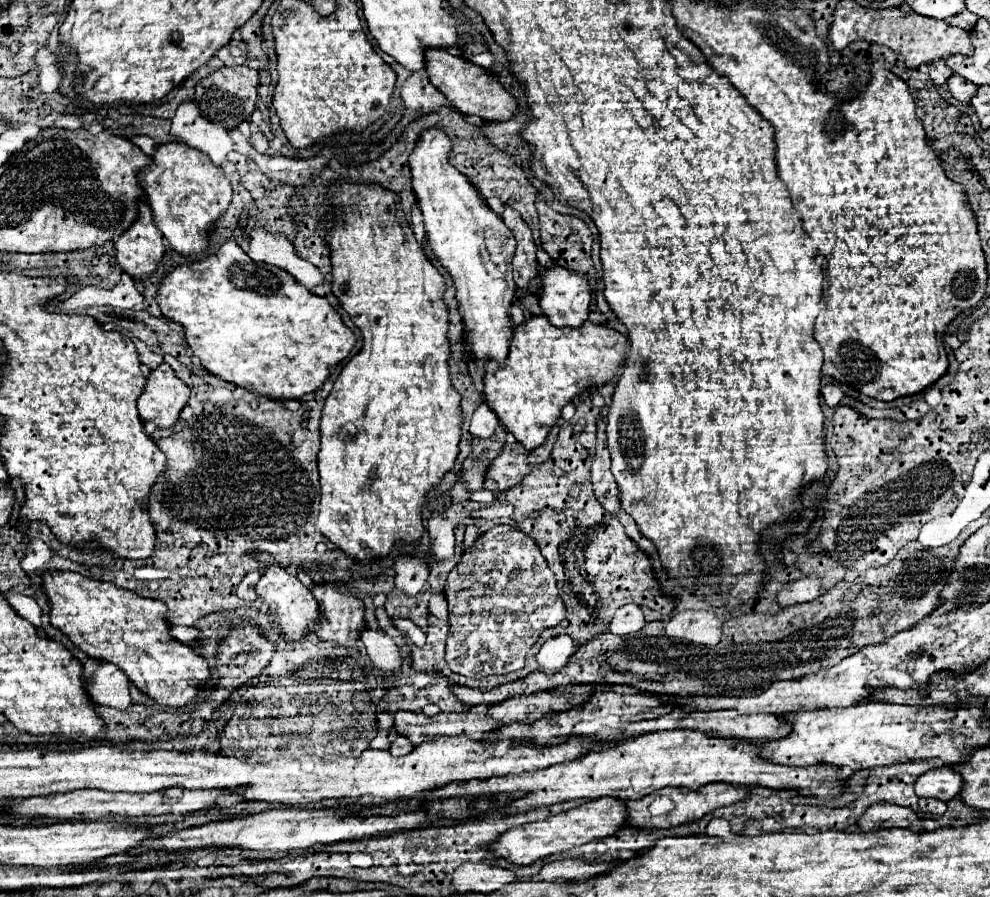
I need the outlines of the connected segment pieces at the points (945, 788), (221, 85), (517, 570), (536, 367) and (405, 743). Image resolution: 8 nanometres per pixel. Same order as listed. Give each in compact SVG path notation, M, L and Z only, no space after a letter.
M952 767L932 769L920 775L914 783L914 791L918 797L934 797L942 801L954 799L962 789L962 777Z
M246 65L222 67L196 83L194 103L198 105L202 117L206 117L208 121L220 123L226 129L236 129L242 121L248 121L256 109L258 81L260 81L258 69L250 69Z
M496 525L482 533L476 543L464 551L462 563L450 571L444 595L450 613L446 663L452 673L464 677L504 675L522 669L540 633L548 627L556 627L566 617L566 605L558 593L554 573L542 557L538 543L514 525Z
M544 315L532 317L514 327L506 363L486 363L486 403L518 443L526 449L536 449L546 441L550 427L560 419L560 411L566 403L588 389L600 389L612 381L626 357L626 347L628 339L606 325L586 321L580 329L560 329Z
M398 735L398 737L392 741L392 745L390 745L390 755L402 757L402 755L408 755L412 749L414 749L414 745L412 745L404 735Z

